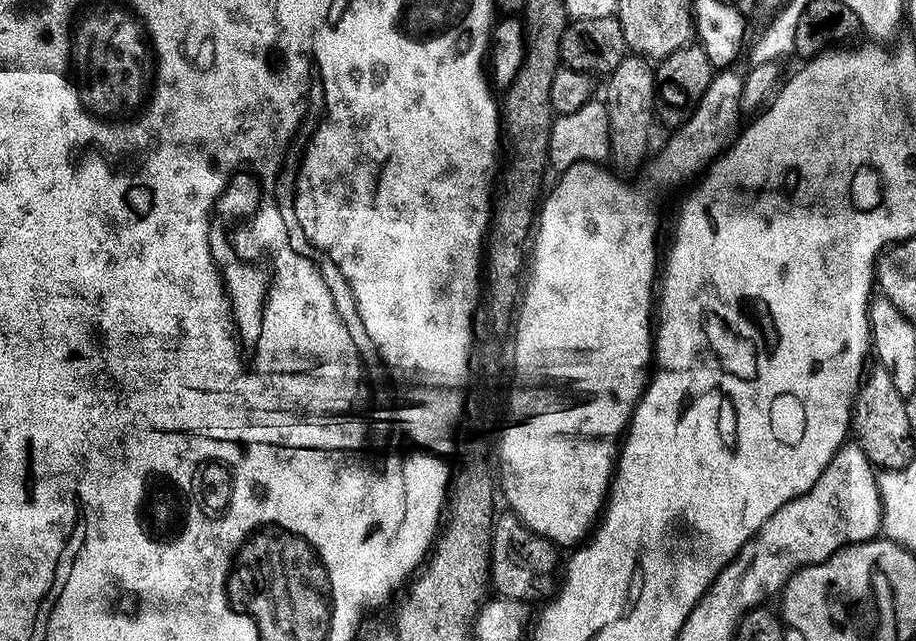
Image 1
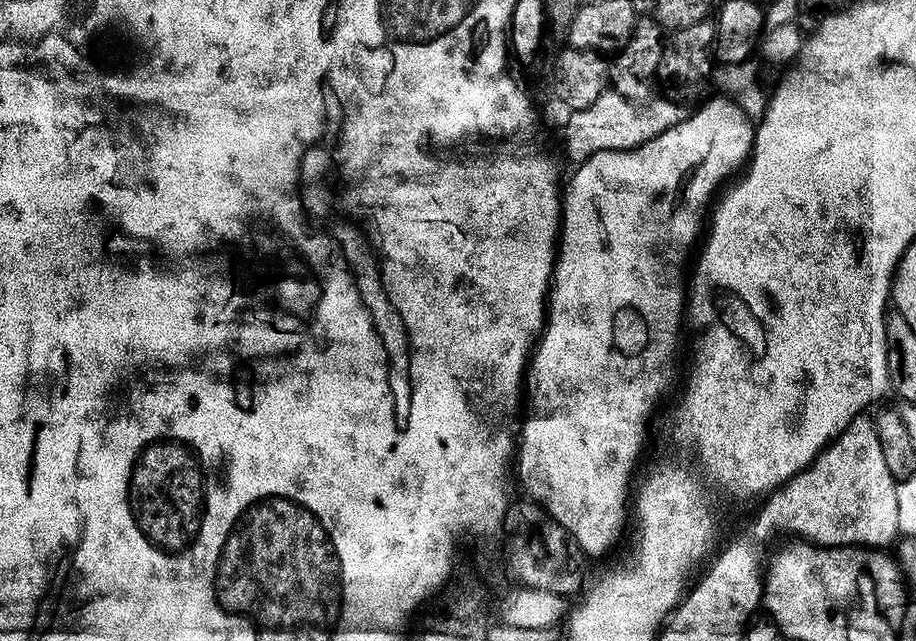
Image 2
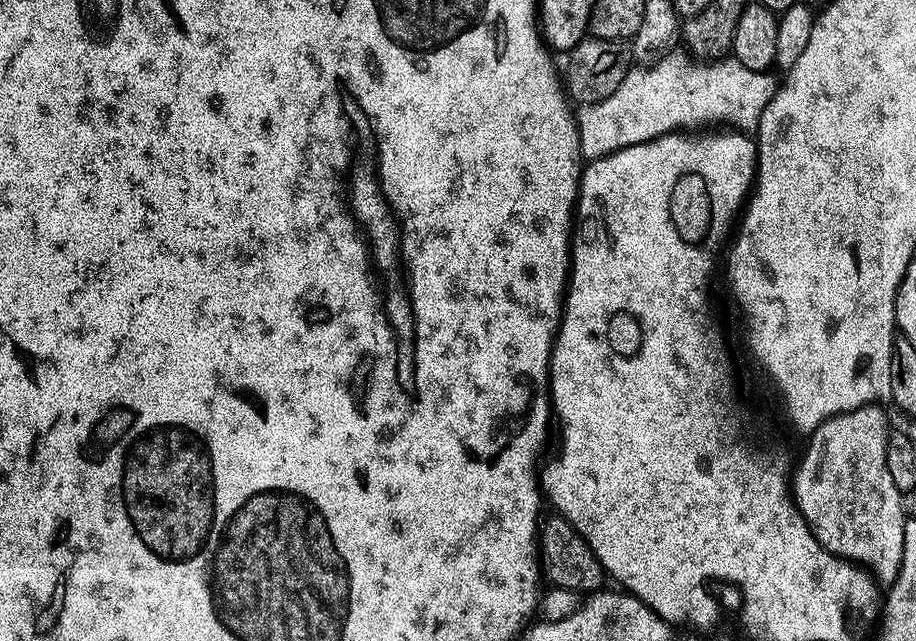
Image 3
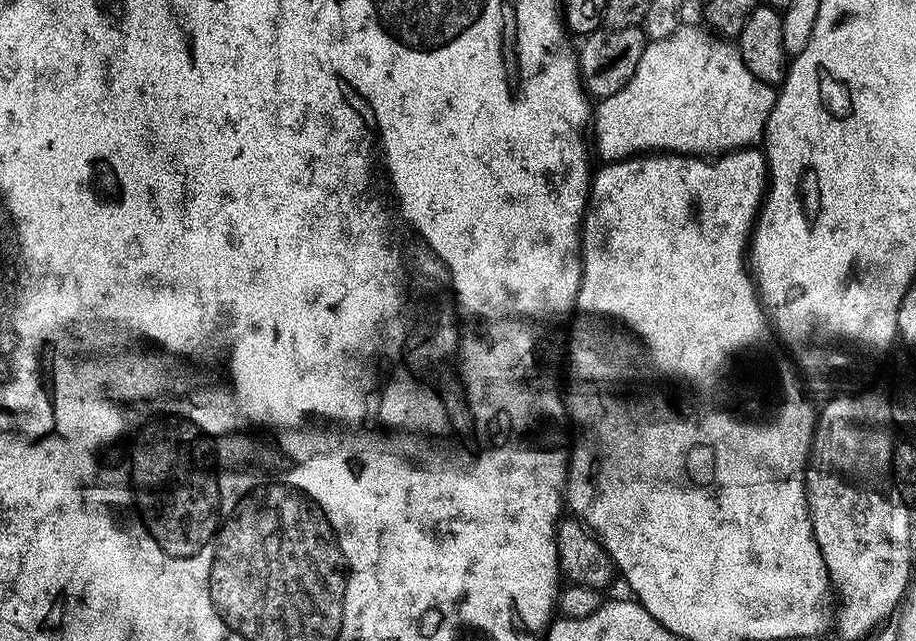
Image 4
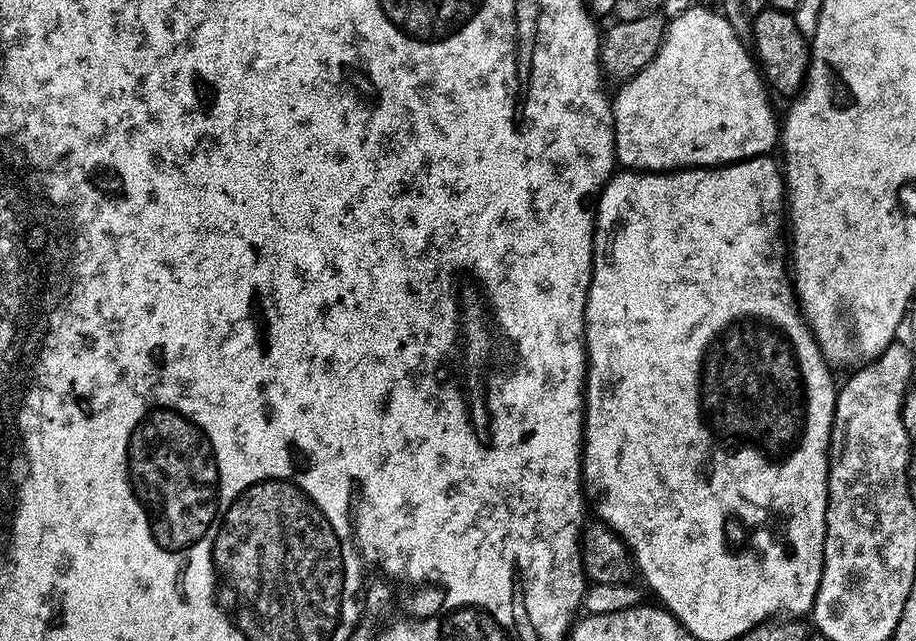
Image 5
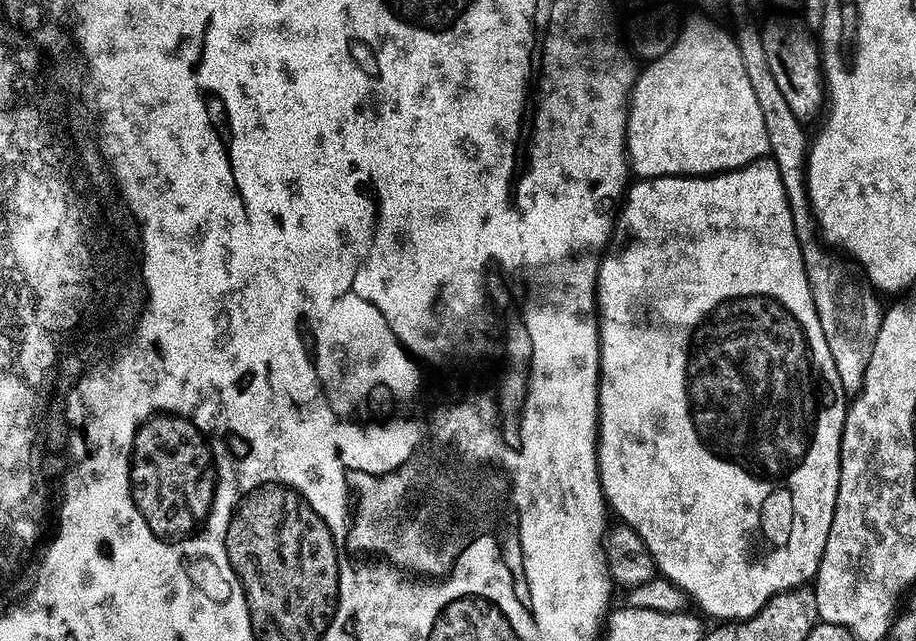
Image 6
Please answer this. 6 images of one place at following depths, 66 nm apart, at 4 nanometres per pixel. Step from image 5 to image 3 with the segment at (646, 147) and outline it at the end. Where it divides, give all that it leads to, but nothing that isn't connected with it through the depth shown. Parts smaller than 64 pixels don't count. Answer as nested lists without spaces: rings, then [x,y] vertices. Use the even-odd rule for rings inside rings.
[[[661,55],[657,64],[641,72],[629,71],[614,94],[579,109],[580,155],[585,161],[609,156],[626,146],[667,136],[670,132],[700,130],[705,126],[759,129],[760,115],[778,87],[778,80],[772,74],[747,69],[735,58],[697,62],[687,55],[668,55]]]

